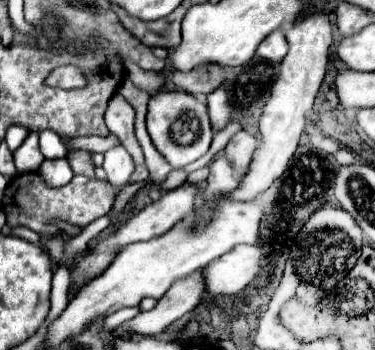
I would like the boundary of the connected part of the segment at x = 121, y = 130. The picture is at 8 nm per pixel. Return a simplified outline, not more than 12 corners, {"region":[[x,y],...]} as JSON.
{"region":[[121,94],[111,98],[105,122],[135,162],[130,184],[149,179],[133,132],[135,110]]}

